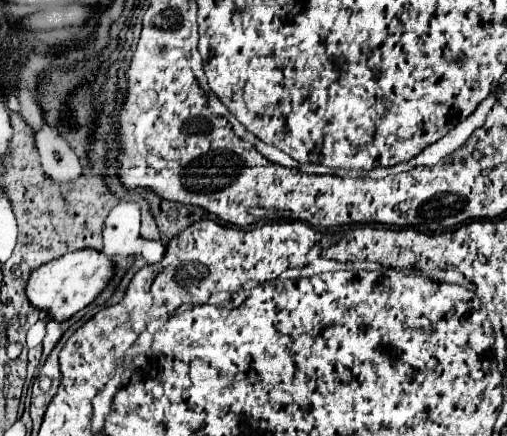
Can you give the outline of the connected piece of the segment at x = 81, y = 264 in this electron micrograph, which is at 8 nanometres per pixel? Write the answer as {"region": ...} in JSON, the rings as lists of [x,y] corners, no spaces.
{"region":[[[86,247],[66,253],[34,269],[26,287],[26,295],[34,307],[48,309],[52,319],[66,321],[68,317],[84,309],[88,303],[92,303],[102,293],[102,289],[112,281],[112,277],[114,277],[114,261],[108,255],[104,255],[104,251]]]}

